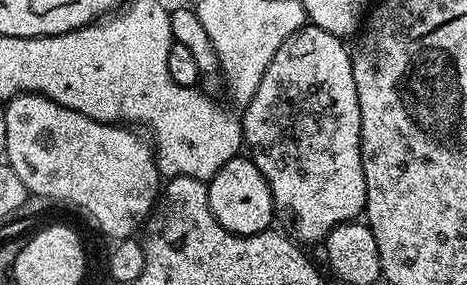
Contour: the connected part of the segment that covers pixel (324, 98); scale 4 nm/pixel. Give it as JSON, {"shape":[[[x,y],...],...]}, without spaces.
{"shape":[[[310,24],[302,26],[293,36],[289,36],[277,48],[277,56],[269,60],[269,68],[265,68],[265,76],[261,76],[261,84],[257,84],[257,92],[253,92],[253,100],[249,100],[241,110],[241,121],[243,124],[243,144],[251,162],[261,168],[261,176],[271,189],[271,195],[275,201],[275,209],[280,215],[291,221],[290,233],[296,242],[308,244],[307,242],[322,243],[327,234],[333,228],[337,228],[342,222],[356,221],[366,211],[367,189],[365,188],[365,172],[361,160],[361,104],[357,100],[357,84],[353,80],[353,68],[351,67],[351,55],[344,39],[333,36],[321,28]]]}

